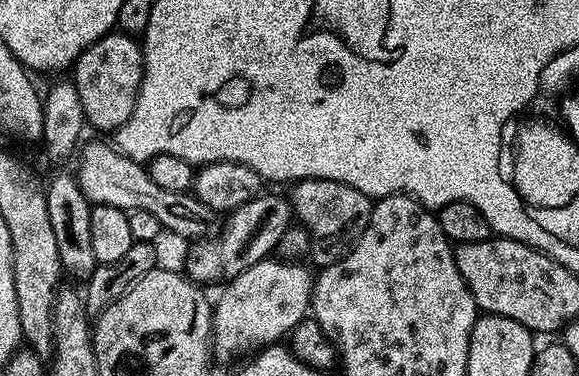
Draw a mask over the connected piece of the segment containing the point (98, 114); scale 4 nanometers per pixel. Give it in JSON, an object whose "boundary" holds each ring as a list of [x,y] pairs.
{"boundary":[[[114,29],[92,43],[78,57],[71,68],[71,81],[79,93],[85,122],[90,128],[98,127],[101,131],[113,133],[117,128],[124,127],[127,117],[131,117],[135,109],[144,68],[142,44],[120,29]]]}

